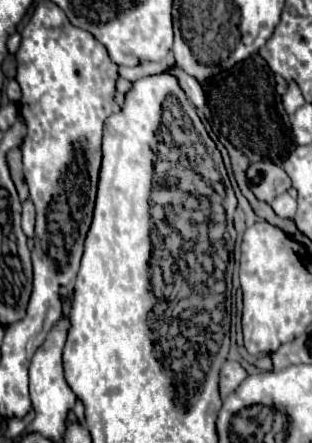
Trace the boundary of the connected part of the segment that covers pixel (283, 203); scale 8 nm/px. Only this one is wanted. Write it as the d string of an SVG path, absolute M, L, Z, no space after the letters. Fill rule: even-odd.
M286 192L286 194L280 194L278 198L274 198L274 202L272 202L272 210L278 214L278 216L282 216L282 218L294 218L294 214L296 214L296 200Z

